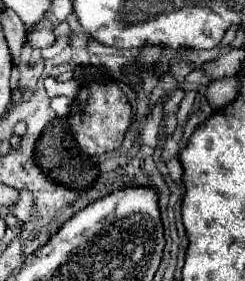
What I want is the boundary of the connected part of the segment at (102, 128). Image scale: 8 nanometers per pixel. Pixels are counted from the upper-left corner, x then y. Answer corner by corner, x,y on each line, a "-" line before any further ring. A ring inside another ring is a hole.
90,83
84,85
78,97
72,101
68,125
70,131
84,155
102,155
118,149
130,129
132,123
132,109
130,101
118,83

